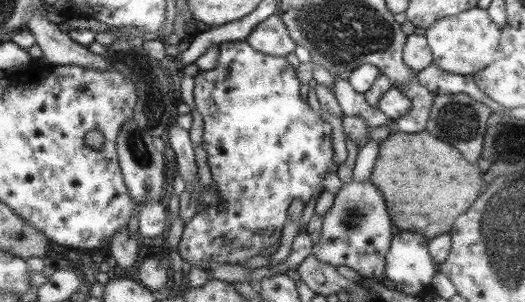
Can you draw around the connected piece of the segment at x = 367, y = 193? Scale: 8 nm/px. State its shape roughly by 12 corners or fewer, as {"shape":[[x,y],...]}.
{"shape":[[372,181],[343,184],[316,259],[382,283],[392,225]]}

